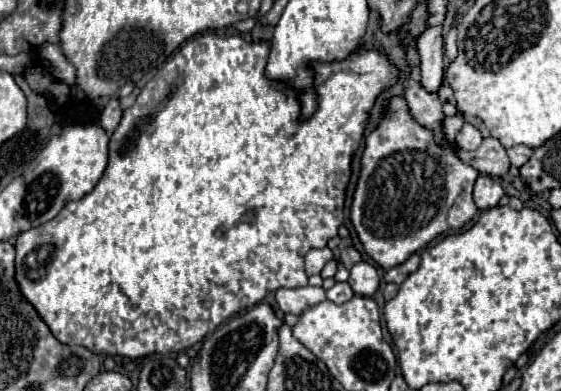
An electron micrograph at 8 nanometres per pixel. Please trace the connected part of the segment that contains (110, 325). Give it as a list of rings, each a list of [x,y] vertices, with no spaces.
[[[212,32],[198,34],[186,40],[172,58],[158,70],[158,74],[142,88],[136,104],[124,110],[122,122],[110,136],[110,160],[90,194],[82,200],[68,202],[60,214],[36,228],[30,228],[16,236],[16,284],[26,302],[34,306],[52,334],[68,346],[86,346],[94,354],[106,356],[128,356],[142,358],[148,354],[168,354],[182,352],[196,342],[200,342],[208,332],[218,328],[228,316],[236,314],[240,308],[258,304],[268,292],[278,288],[302,288],[308,284],[304,272],[304,256],[314,248],[324,248],[328,241],[338,236],[338,228],[344,218],[344,196],[350,178],[352,154],[358,150],[362,132],[368,120],[368,112],[376,96],[396,82],[396,70],[378,52],[354,52],[350,58],[330,64],[316,64],[316,92],[318,110],[316,114],[300,122],[300,104],[296,92],[282,84],[268,80],[264,76],[264,66],[268,60],[270,46],[266,42],[250,44],[240,36],[222,38]]]

